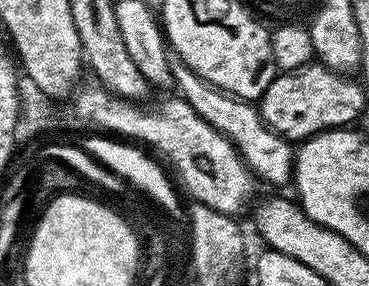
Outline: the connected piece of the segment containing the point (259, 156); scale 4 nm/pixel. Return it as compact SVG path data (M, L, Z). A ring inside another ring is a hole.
M178 58L172 59L170 63L174 87L178 95L185 102L189 102L189 106L193 106L193 110L197 110L197 114L201 114L201 118L205 118L205 122L213 126L213 130L217 130L239 151L239 157L252 173L262 183L264 180L267 184L290 185L293 180L296 153L292 141L286 140L284 136L278 136L261 118L258 107L254 103L220 92L212 84L202 80L188 64Z

